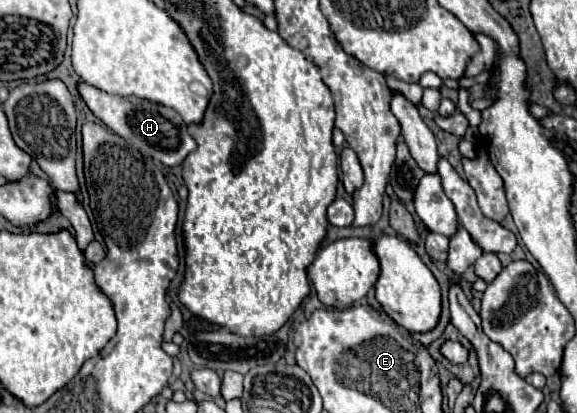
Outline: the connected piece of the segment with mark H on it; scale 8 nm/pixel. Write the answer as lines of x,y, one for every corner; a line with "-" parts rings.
80,82
78,92
88,104
88,108
92,110
92,114
98,116
112,132
120,134
142,154
154,158
156,162
162,162
164,166
170,166
170,168
180,166
184,158
196,150
196,142
188,134
188,126
184,124
182,116
178,116
178,112
174,112
172,108
166,108
162,104
154,104
136,96
128,96
128,98
112,96
84,82

